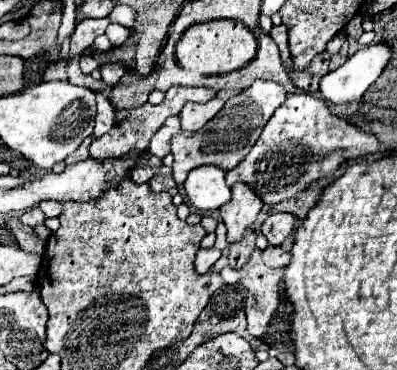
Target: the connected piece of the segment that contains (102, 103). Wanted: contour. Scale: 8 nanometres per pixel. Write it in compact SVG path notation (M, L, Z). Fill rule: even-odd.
M96 92L96 102L98 102L98 114L96 114L94 136L102 136L102 134L106 134L114 126L116 112L114 112L112 104L108 102L108 98L104 98L100 92Z

